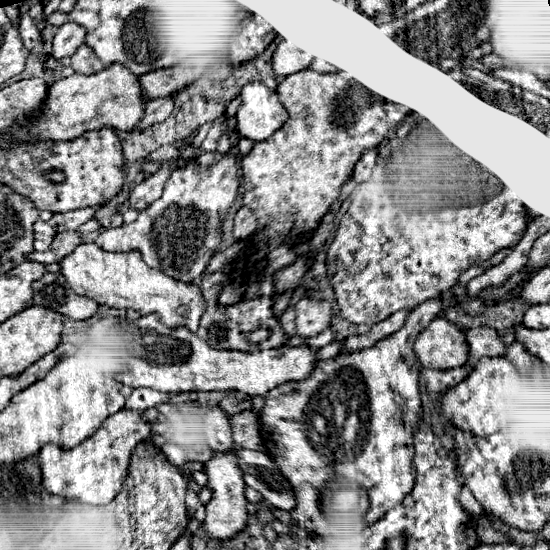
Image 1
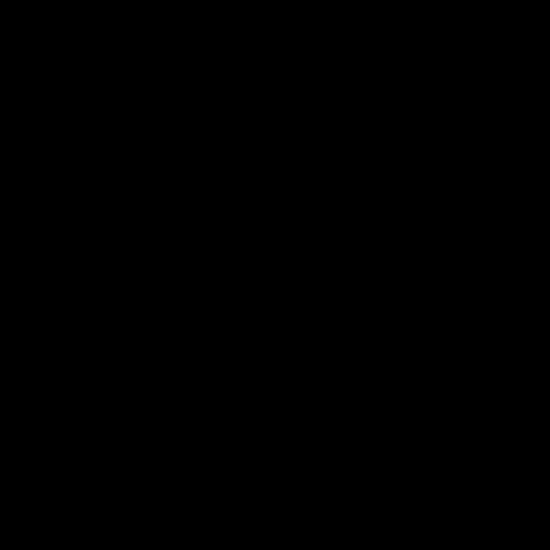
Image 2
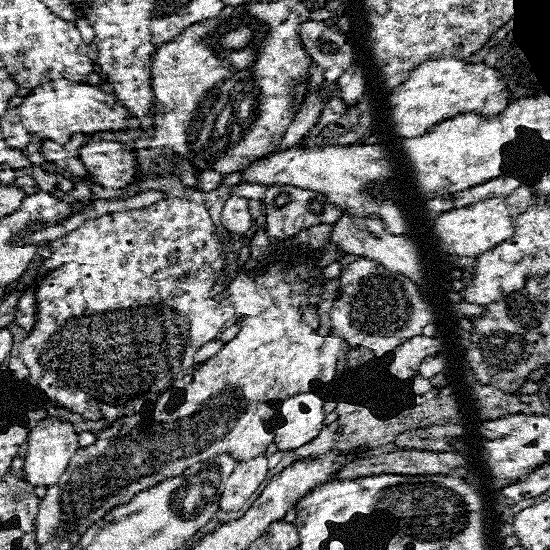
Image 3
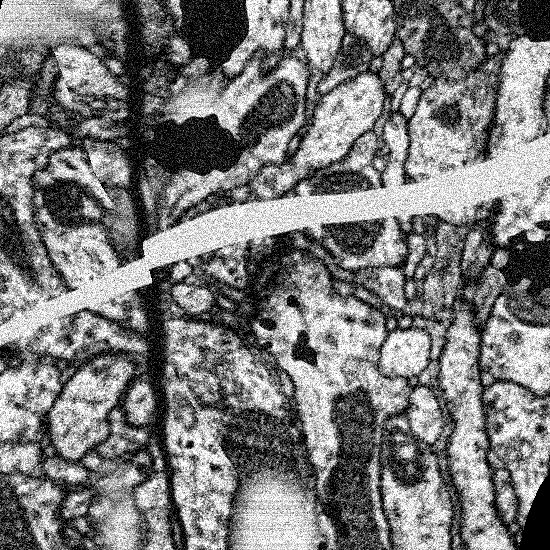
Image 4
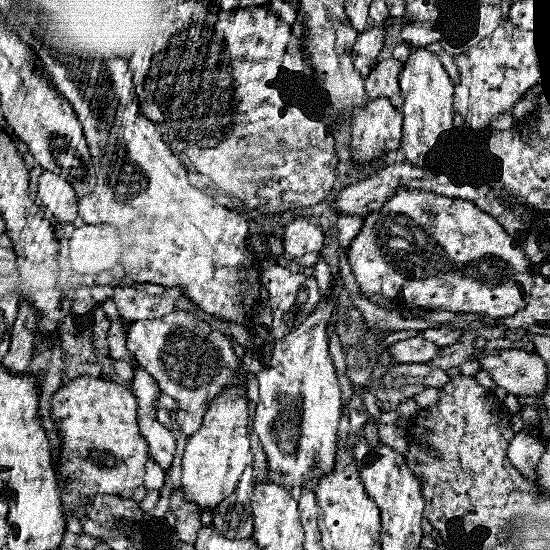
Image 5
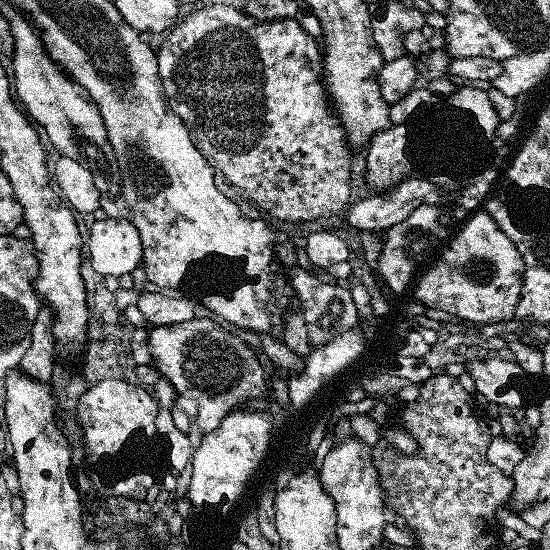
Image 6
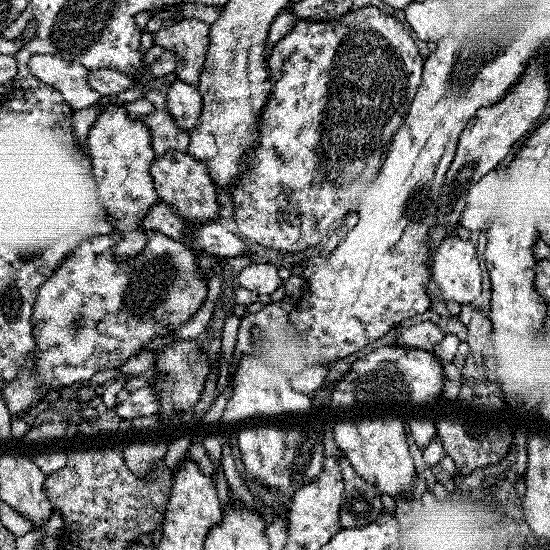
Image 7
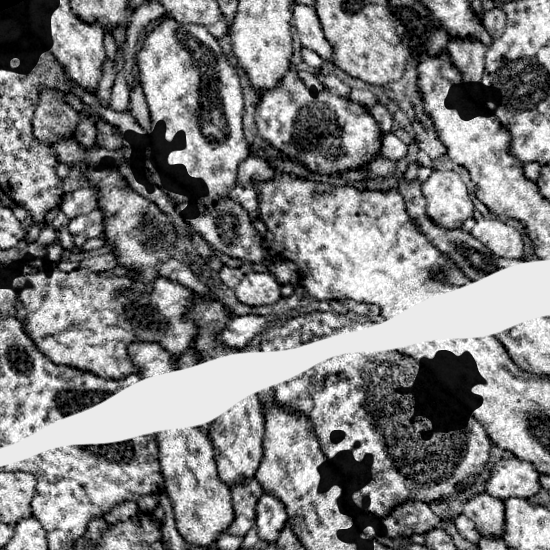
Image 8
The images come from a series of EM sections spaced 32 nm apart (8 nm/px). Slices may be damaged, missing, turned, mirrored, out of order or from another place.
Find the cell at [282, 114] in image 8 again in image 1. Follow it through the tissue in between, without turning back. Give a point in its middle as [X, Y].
[178, 233]

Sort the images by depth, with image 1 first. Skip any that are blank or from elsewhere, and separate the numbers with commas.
1, 3, 4, 5, 6, 7, 8

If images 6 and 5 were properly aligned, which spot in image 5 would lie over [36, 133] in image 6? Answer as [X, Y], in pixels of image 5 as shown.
[20, 152]

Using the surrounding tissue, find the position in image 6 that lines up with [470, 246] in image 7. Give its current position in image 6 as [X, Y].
[94, 227]

